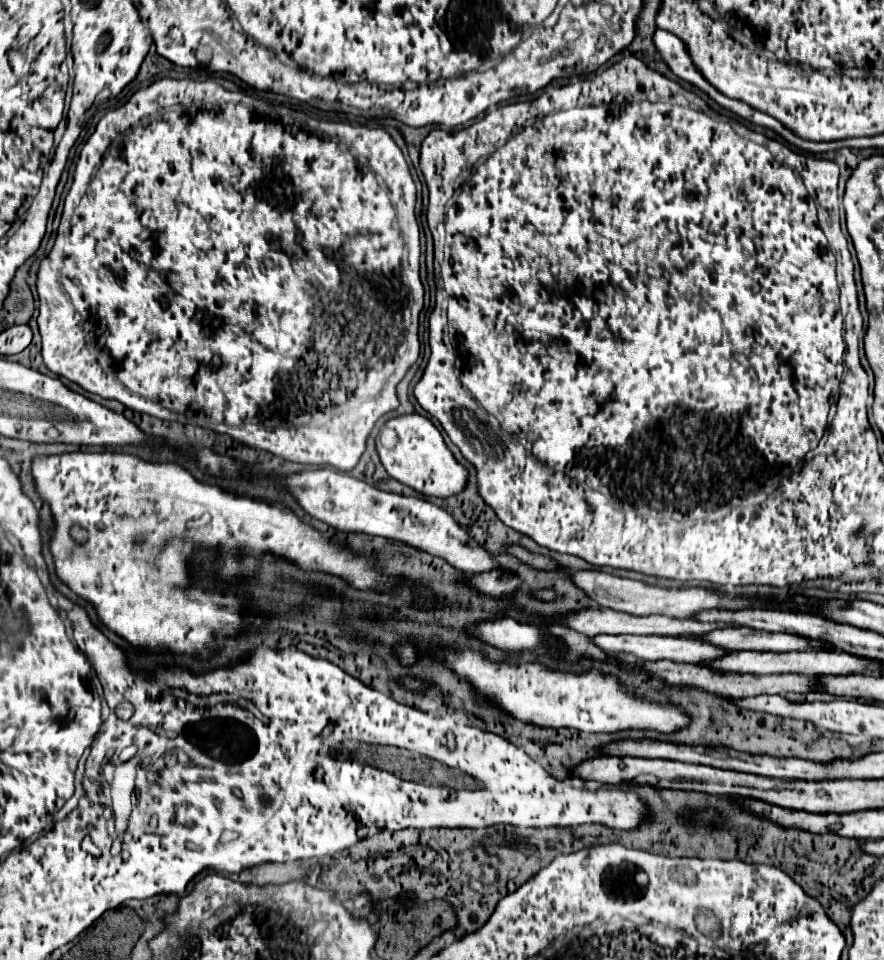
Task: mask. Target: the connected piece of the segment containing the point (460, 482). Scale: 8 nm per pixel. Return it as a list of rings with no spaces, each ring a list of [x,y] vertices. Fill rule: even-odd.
[[[418,413],[386,421],[386,425],[380,429],[376,437],[376,449],[388,475],[416,489],[422,495],[432,495],[432,497],[460,495],[460,491],[464,491],[464,487],[468,485],[466,467],[456,461],[456,457],[446,447],[444,437],[434,427],[434,423]]]

